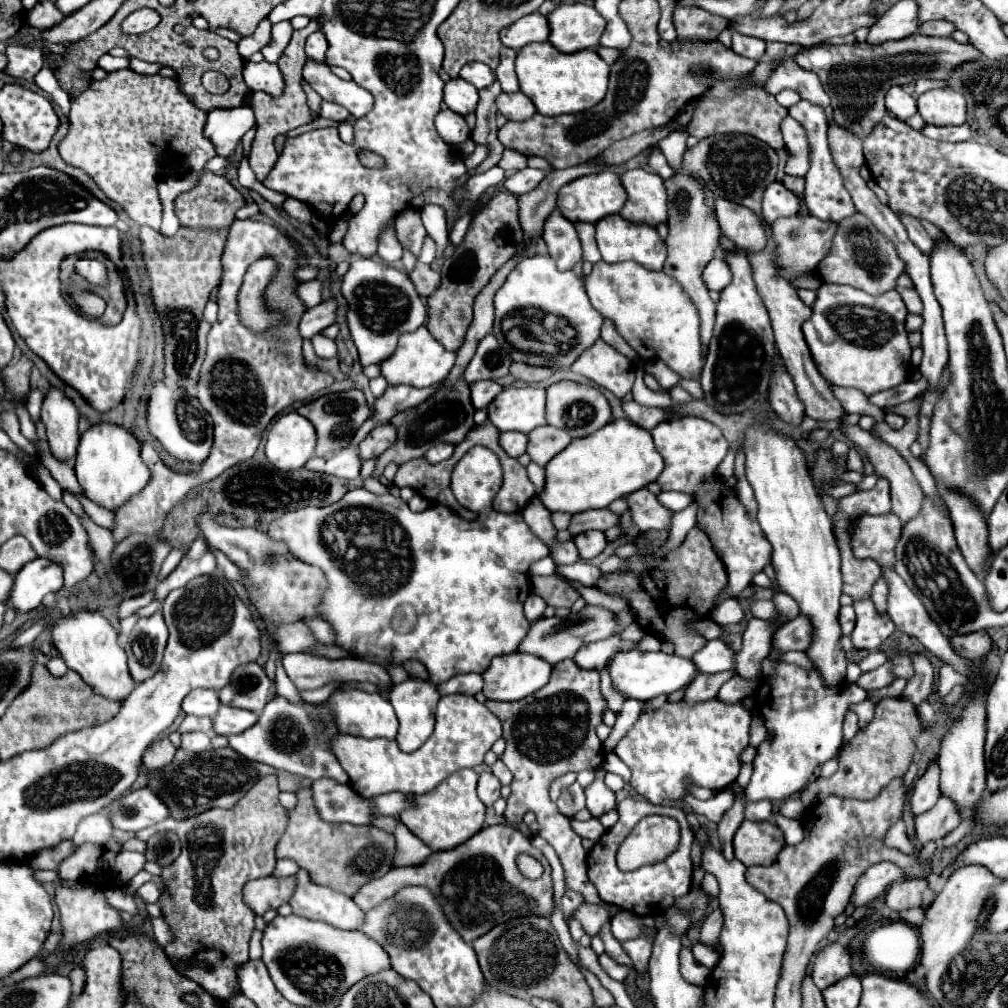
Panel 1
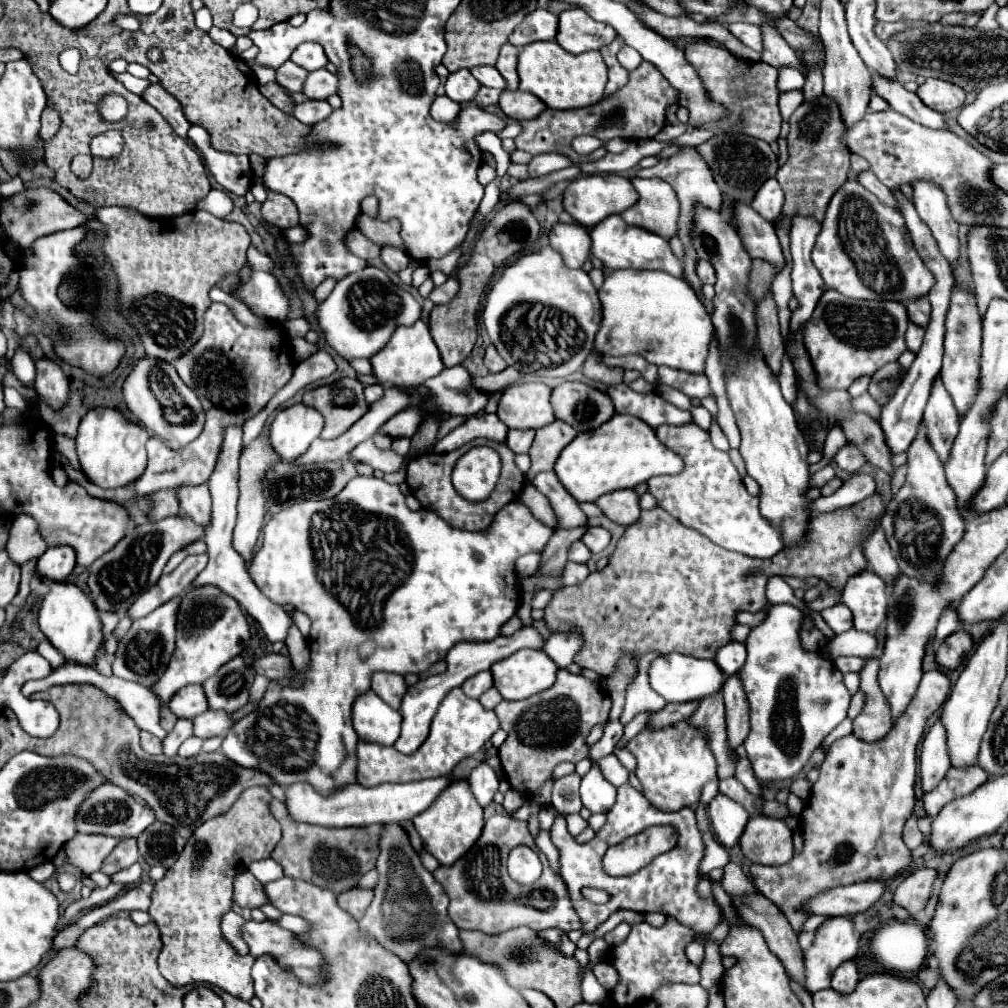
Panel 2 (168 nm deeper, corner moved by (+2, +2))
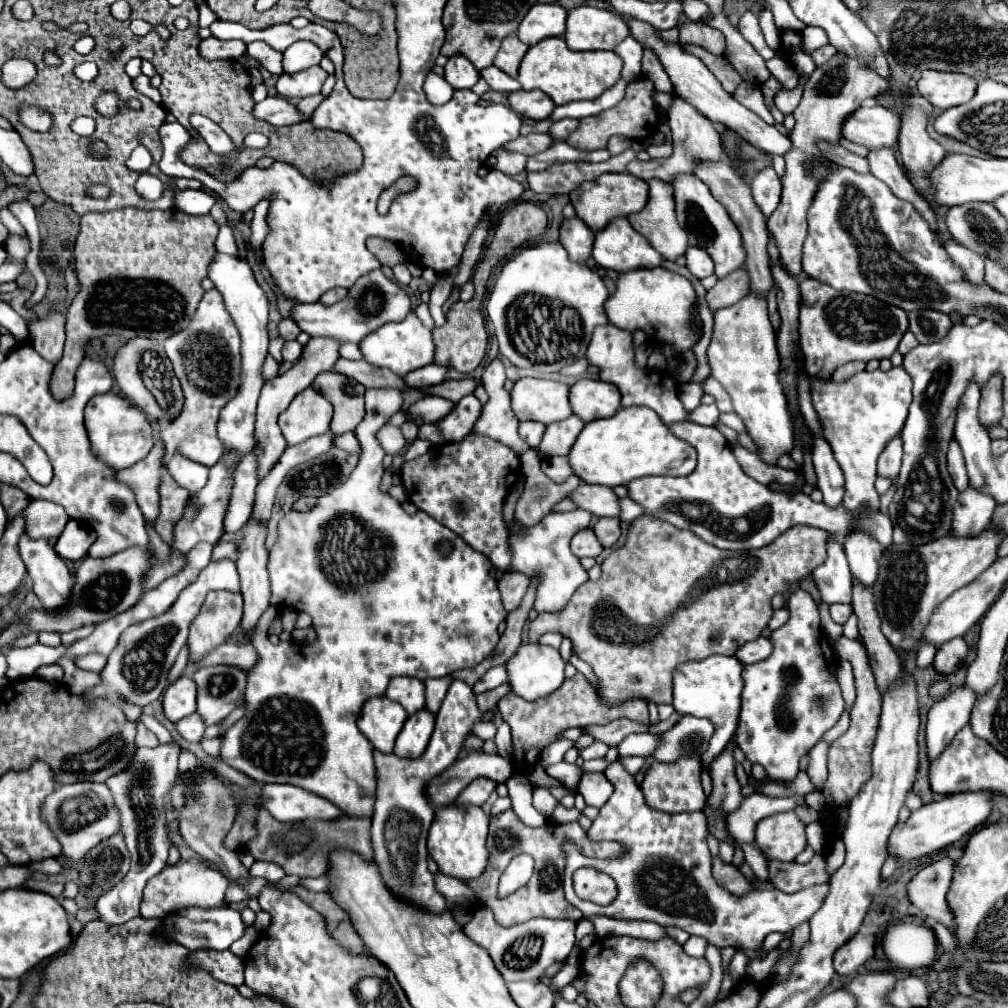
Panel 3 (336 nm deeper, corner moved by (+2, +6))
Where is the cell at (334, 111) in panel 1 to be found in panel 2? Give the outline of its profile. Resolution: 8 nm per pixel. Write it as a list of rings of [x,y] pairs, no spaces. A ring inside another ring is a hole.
[[[307,100],[307,102],[295,106],[295,118],[307,126],[317,124],[317,122],[329,118],[331,114],[333,114],[333,108],[327,100]]]

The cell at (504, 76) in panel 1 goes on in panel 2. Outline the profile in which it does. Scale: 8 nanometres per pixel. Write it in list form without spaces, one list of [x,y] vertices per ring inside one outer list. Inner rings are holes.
[[[503,44],[501,46],[501,54],[499,54],[499,60],[495,64],[495,68],[499,70],[499,74],[505,78],[507,82],[507,88],[509,90],[515,90],[517,84],[519,84],[519,78],[517,78],[517,54],[519,54],[519,48],[511,46],[511,44]]]

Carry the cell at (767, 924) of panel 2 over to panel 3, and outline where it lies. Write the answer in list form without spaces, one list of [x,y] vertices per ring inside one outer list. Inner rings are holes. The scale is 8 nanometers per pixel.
[[[719,856],[713,858],[713,878],[719,882],[719,886],[723,886],[725,890],[737,896],[747,894],[751,890],[751,884],[739,872],[739,868],[735,868],[733,864],[725,864]]]

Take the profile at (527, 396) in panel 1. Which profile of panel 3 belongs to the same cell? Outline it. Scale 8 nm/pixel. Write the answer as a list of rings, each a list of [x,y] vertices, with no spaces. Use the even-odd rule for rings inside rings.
[[[519,378],[513,392],[513,412],[519,420],[531,418],[569,418],[573,414],[569,404],[569,384],[557,380]]]

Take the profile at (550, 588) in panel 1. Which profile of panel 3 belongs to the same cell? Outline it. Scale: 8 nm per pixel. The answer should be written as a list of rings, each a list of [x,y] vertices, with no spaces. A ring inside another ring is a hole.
[[[641,516],[631,524],[627,542],[613,550],[601,564],[603,572],[599,580],[587,580],[579,586],[559,614],[539,614],[529,624],[529,642],[539,642],[549,630],[571,636],[575,654],[593,668],[599,680],[597,696],[605,706],[621,706],[629,700],[645,700],[657,706],[671,704],[671,678],[677,666],[713,654],[733,656],[739,646],[759,638],[773,616],[771,598],[785,594],[825,562],[827,536],[819,528],[795,526],[771,542],[771,546],[727,552],[695,538],[691,530],[679,530],[663,520]]]

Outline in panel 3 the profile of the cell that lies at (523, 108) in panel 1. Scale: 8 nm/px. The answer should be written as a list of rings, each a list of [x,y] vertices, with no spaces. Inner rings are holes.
[[[519,90],[519,92],[509,94],[509,106],[517,114],[531,120],[545,120],[551,116],[555,108],[553,100],[545,92],[539,92],[539,90],[531,90],[531,92]]]

